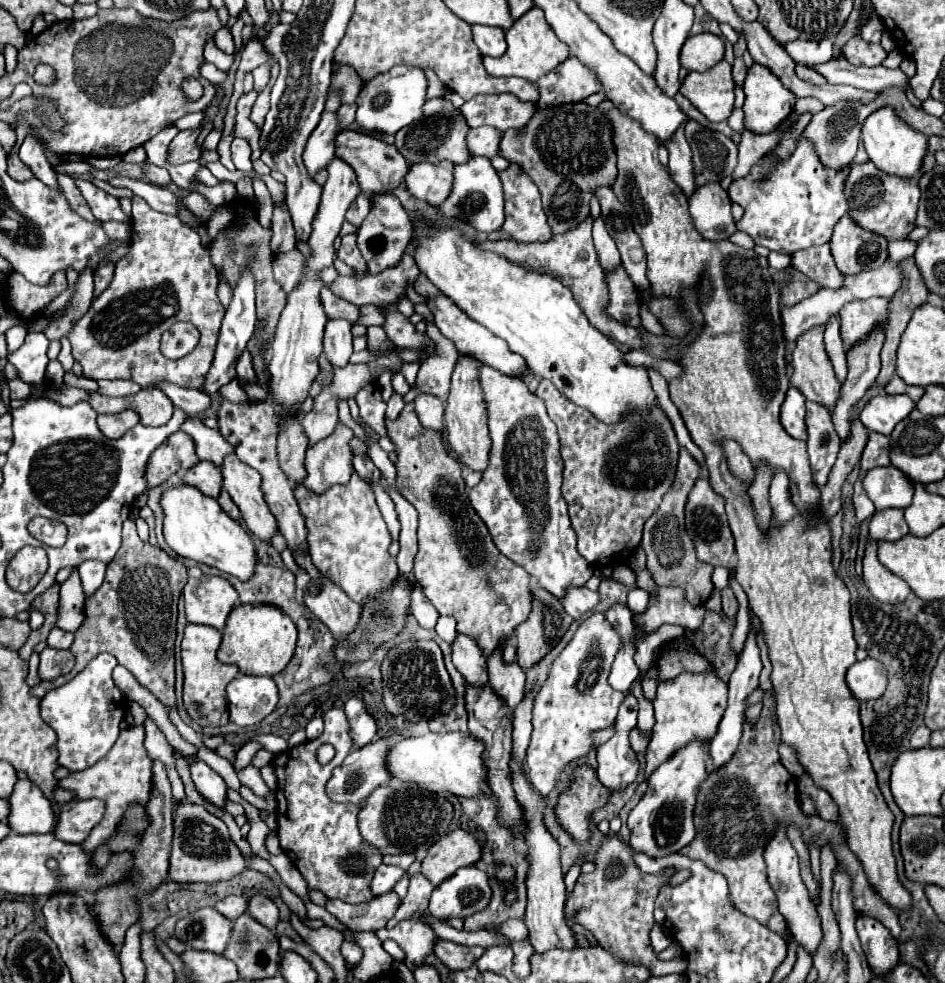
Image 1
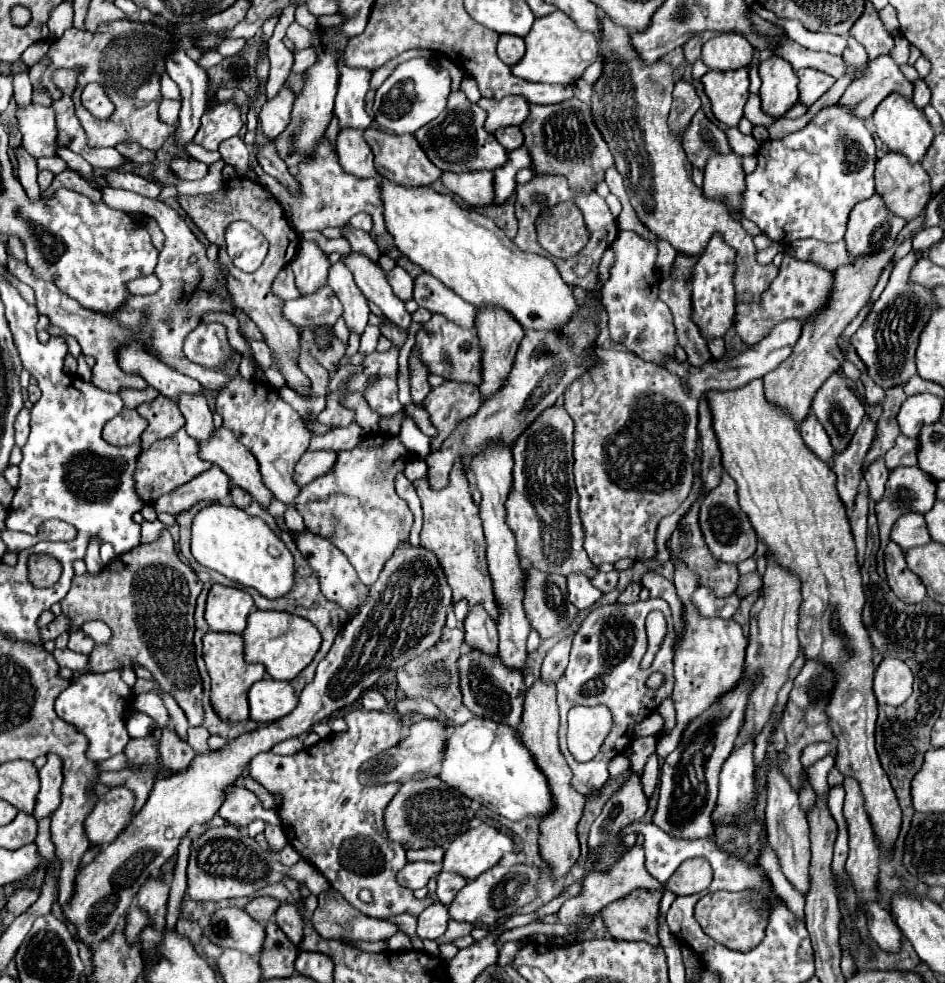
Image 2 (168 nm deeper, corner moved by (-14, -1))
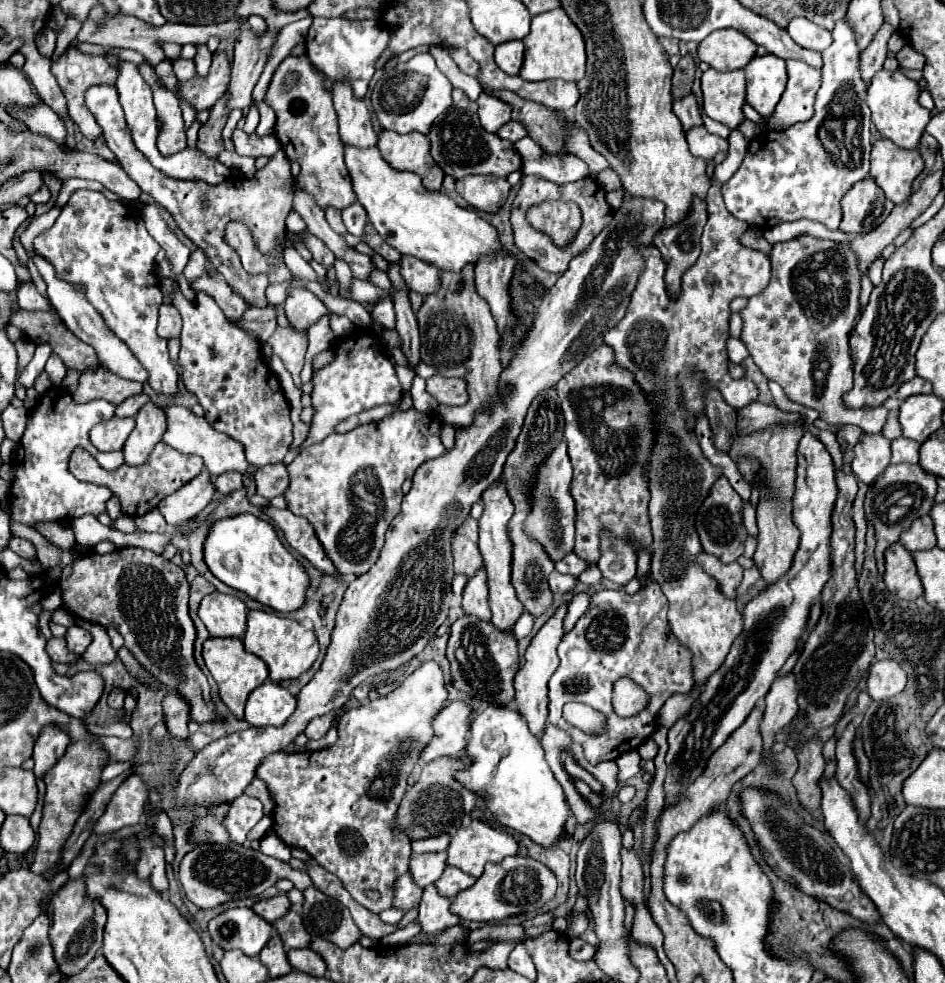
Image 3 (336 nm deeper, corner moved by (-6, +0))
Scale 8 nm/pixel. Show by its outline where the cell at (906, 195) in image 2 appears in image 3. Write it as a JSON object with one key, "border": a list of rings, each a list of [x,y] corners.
{"border":[[[881,138],[873,144],[871,152],[871,172],[869,176],[875,178],[877,186],[883,188],[885,196],[901,204],[911,194],[911,182],[915,176],[919,176],[923,170],[923,158],[919,150],[903,150],[895,148],[891,140]]]}

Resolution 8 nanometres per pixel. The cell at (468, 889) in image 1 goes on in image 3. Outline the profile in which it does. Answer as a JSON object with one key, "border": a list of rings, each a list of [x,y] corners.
{"border":[[[507,856],[497,864],[487,864],[483,876],[477,878],[471,888],[459,892],[453,898],[451,912],[461,916],[465,922],[501,922],[509,916],[539,912],[553,900],[549,898],[551,892],[557,892],[557,878],[545,864],[533,858]]]}

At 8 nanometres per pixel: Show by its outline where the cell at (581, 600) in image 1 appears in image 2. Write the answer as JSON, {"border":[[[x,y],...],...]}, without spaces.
{"border":[[[569,575],[567,589],[569,589],[569,601],[577,609],[591,609],[603,597],[603,593],[595,589],[585,575]]]}

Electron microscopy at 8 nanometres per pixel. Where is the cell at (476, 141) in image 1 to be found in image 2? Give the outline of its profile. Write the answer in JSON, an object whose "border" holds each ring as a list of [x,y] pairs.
{"border":[[[503,127],[503,129],[497,129],[493,135],[507,151],[517,149],[523,143],[523,133],[519,127]]]}

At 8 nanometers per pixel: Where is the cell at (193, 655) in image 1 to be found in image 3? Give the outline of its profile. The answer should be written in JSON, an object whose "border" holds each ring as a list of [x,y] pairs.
{"border":[[[209,638],[203,644],[203,658],[205,658],[207,670],[211,672],[213,680],[219,686],[221,700],[227,704],[227,708],[233,712],[233,716],[241,720],[249,692],[253,692],[257,686],[261,686],[269,678],[267,666],[263,664],[263,660],[259,656],[249,654],[243,648],[243,642],[239,638]]]}

